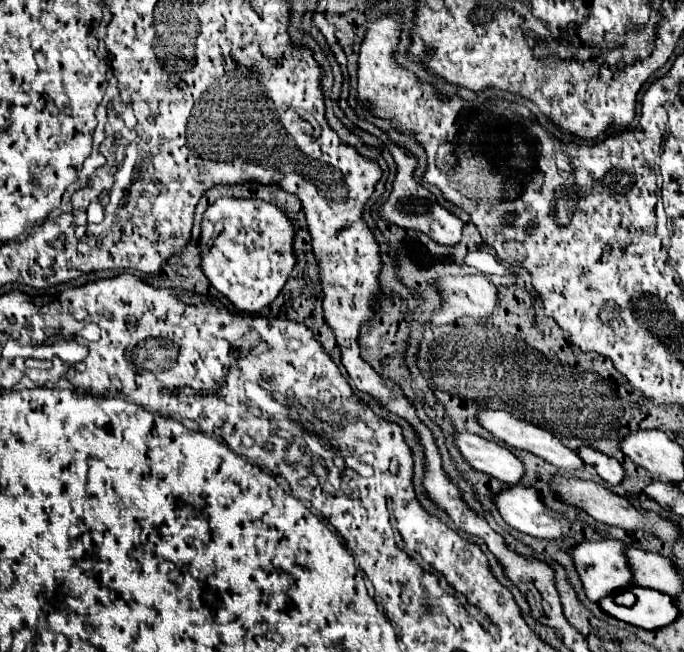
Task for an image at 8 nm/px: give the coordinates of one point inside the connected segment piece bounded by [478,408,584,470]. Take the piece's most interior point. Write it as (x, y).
(516, 433)

